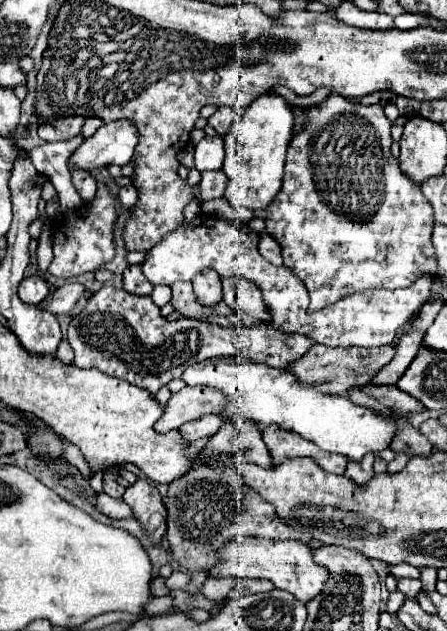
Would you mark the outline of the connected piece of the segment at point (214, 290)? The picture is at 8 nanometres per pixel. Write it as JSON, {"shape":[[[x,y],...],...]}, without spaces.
{"shape":[[[203,270],[199,272],[193,280],[193,290],[195,290],[195,296],[199,298],[199,304],[205,304],[205,306],[215,306],[217,302],[221,302],[221,278],[215,270]]]}

